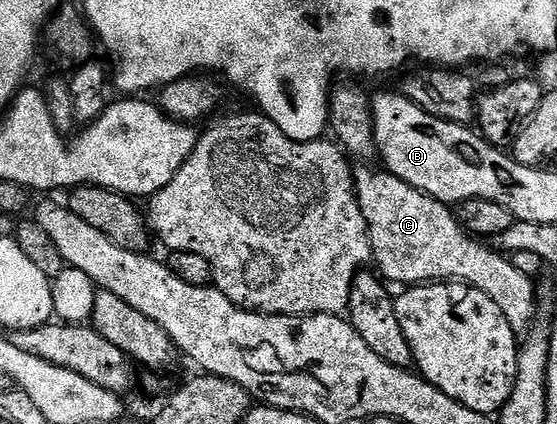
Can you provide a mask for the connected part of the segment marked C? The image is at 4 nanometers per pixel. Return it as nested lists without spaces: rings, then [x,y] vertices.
[[[358,167],[354,169],[354,190],[358,196],[360,203],[360,211],[364,211],[364,219],[368,223],[368,235],[370,236],[370,252],[372,254],[373,264],[376,266],[377,272],[381,274],[387,282],[402,285],[398,287],[413,287],[423,283],[445,283],[447,281],[460,281],[463,285],[471,285],[480,291],[484,291],[484,295],[488,295],[488,299],[492,299],[492,303],[496,303],[496,307],[500,307],[500,311],[504,311],[504,319],[508,319],[508,323],[512,327],[516,335],[522,335],[529,332],[533,326],[533,319],[536,315],[536,291],[534,289],[535,282],[533,278],[521,274],[514,266],[513,260],[509,256],[503,255],[501,252],[488,249],[487,244],[479,243],[475,238],[471,237],[469,233],[463,230],[459,223],[455,210],[438,201],[435,197],[430,197],[426,193],[421,193],[416,187],[412,187],[408,183],[404,183],[404,179],[400,179],[396,175],[383,171],[381,168],[370,169],[374,167]]]

